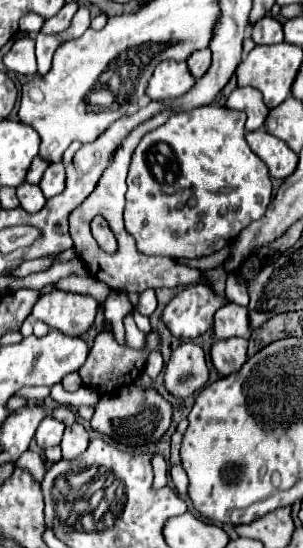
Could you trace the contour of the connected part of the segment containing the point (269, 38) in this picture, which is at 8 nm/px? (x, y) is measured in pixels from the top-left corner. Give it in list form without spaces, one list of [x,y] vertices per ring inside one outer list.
[[[264,16],[254,24],[252,30],[252,40],[256,44],[278,44],[284,42],[284,32],[282,32],[282,24],[272,18],[272,16]]]

